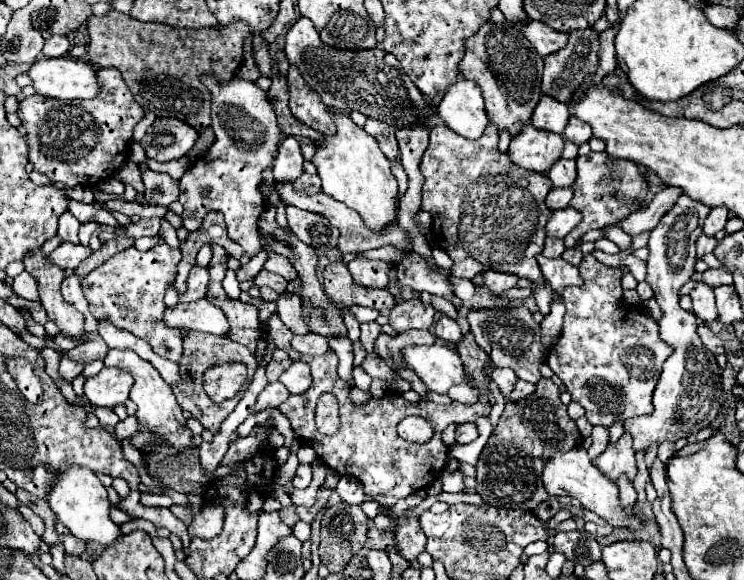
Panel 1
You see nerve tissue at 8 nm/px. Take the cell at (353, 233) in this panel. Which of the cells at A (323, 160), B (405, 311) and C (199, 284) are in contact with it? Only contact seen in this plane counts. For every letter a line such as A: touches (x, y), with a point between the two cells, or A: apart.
A: touches (356, 213)
B: apart
C: apart

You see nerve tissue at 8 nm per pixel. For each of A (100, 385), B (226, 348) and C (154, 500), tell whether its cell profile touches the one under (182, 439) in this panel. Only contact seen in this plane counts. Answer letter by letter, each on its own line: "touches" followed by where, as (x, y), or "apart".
A: touches (128, 372)
B: touches (176, 399)
C: apart

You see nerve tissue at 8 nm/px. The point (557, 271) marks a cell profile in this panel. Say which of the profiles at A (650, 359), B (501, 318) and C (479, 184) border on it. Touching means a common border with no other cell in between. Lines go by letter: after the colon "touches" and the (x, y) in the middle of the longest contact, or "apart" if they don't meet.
A: touches (575, 286)
B: apart
C: touches (539, 267)

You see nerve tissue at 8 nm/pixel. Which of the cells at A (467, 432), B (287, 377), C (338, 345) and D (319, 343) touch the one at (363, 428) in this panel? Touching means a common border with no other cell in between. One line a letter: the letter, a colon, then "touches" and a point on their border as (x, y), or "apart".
A: touches (466, 421)
B: touches (310, 375)
C: touches (337, 366)
D: touches (316, 355)

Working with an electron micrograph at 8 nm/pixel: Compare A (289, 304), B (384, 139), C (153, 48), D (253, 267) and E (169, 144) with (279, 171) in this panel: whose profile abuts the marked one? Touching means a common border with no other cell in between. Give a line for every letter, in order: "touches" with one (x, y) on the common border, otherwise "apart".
A: apart
B: apart
C: apart
D: apart
E: apart

